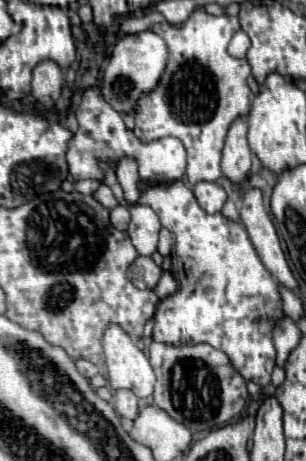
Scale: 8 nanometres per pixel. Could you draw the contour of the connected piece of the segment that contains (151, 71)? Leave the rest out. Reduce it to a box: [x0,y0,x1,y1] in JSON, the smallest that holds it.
[99,31,169,117]

